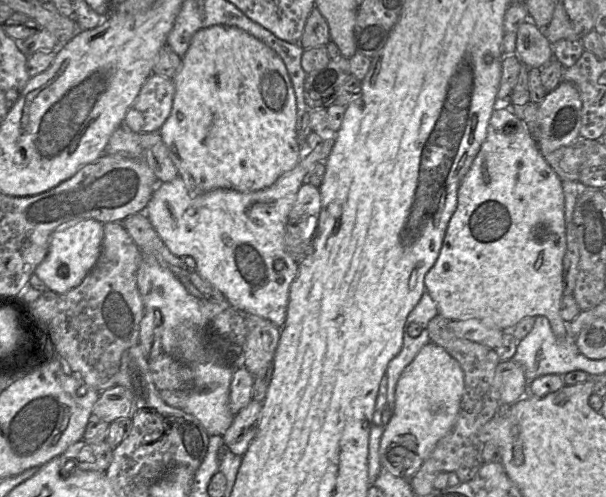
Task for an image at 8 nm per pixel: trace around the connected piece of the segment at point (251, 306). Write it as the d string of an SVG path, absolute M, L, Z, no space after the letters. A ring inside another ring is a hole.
M327 134L323 144L314 150L305 151L292 170L282 174L270 187L254 192L214 189L190 196L182 177L178 175L156 186L144 213L169 250L178 257L193 257L197 272L221 291L232 307L241 313L258 315L281 328L286 321L290 286L297 276L299 266L284 243L288 215L304 177L313 165L325 162L333 145L334 135Z

